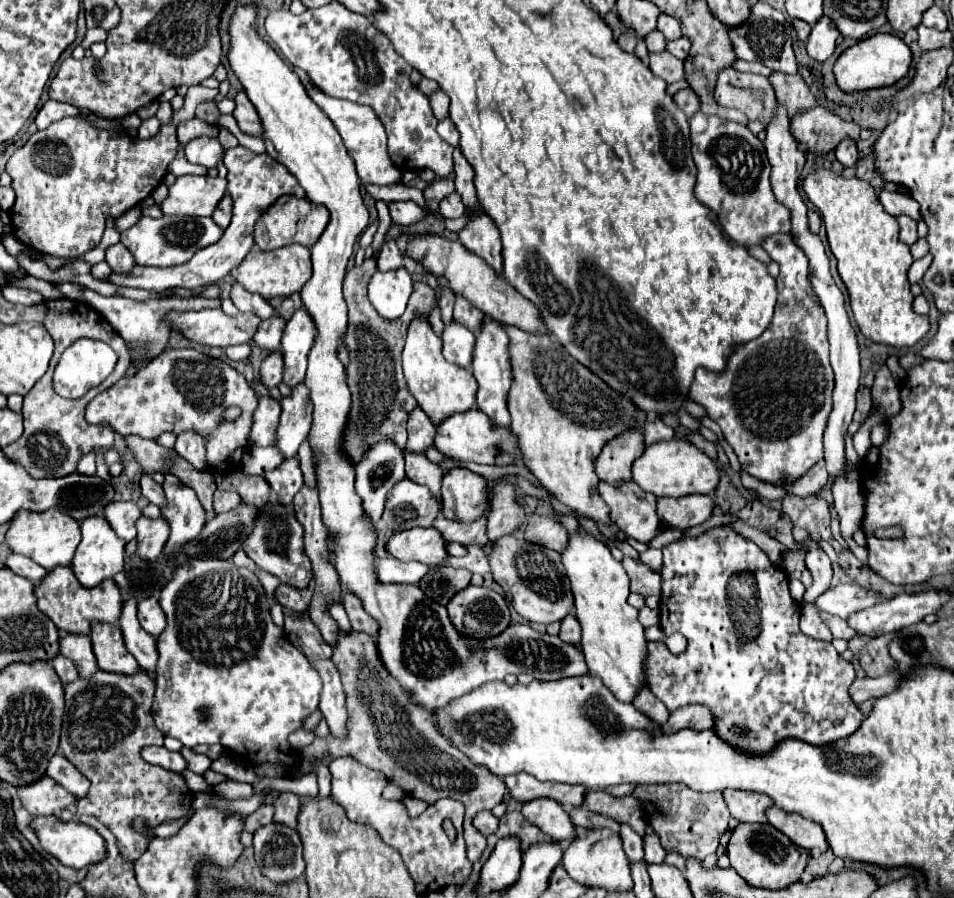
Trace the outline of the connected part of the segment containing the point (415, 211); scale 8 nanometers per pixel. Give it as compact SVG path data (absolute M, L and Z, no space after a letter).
M393 201L389 203L389 213L393 223L407 225L407 227L425 219L425 209L413 201Z

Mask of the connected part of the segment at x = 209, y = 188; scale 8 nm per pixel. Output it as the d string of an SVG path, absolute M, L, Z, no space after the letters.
M183 175L169 187L169 197L161 203L161 211L165 215L211 217L225 193L227 181L221 177Z

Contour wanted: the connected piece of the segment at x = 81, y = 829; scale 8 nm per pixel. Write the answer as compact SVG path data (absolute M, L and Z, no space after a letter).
M51 815L51 817L33 817L31 827L35 829L35 833L41 841L41 847L67 867L85 869L85 867L91 867L91 865L95 865L107 857L105 839L95 829L91 829L83 823L75 823L75 821L63 823L55 815Z

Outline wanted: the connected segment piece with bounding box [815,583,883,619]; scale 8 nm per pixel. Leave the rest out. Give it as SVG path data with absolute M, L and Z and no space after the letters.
M841 583L837 587L829 587L823 595L819 595L815 599L815 605L825 613L847 619L851 613L867 609L881 601L883 599L873 591L865 591L855 583Z

